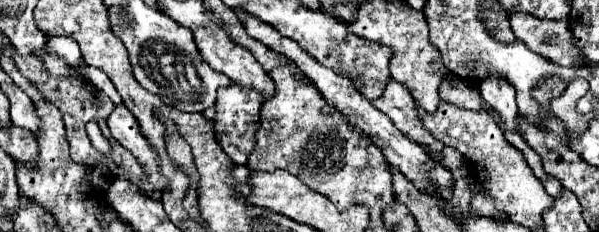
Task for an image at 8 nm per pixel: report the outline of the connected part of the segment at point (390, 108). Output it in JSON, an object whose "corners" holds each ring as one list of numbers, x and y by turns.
{"corners":[[388,80,382,96,372,100,374,106,378,110,382,110,392,122,394,126,398,126,398,130,402,130,402,134,406,134,410,140,428,146,430,150,438,150,438,146,444,146,442,142,438,142,424,126,422,122,418,122,418,114,414,114,414,98,410,96,410,92,406,90,406,86,402,86,396,80]]}

